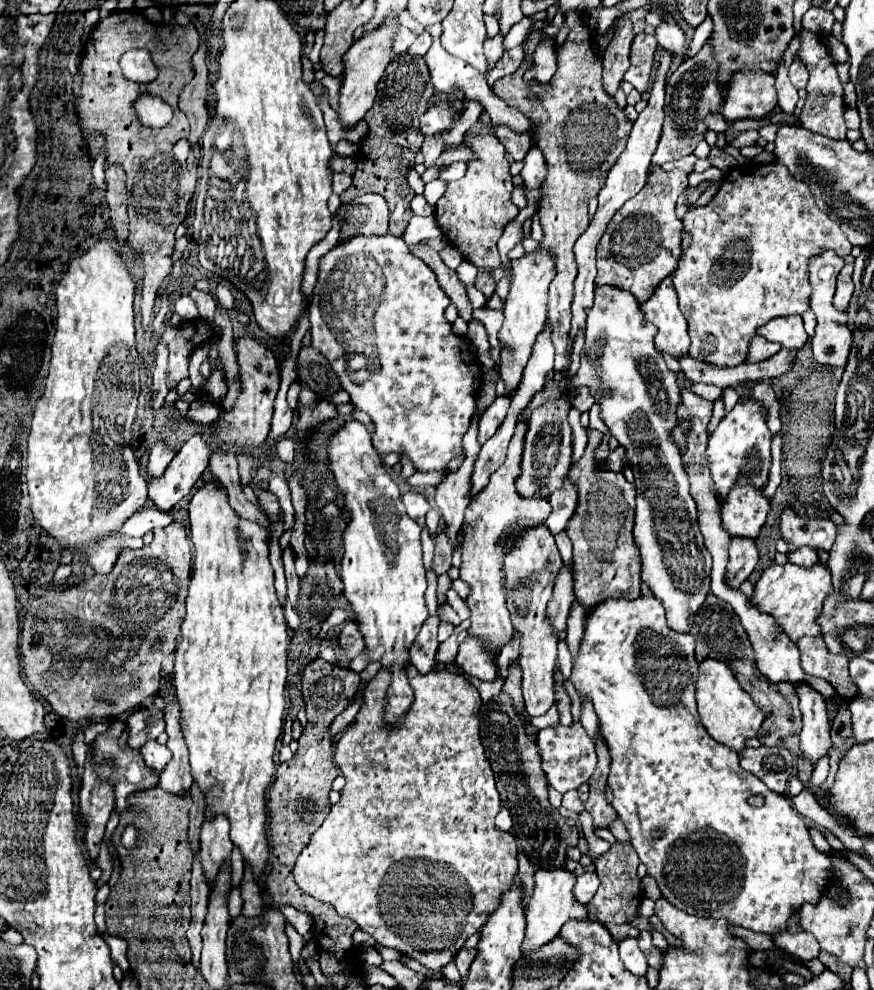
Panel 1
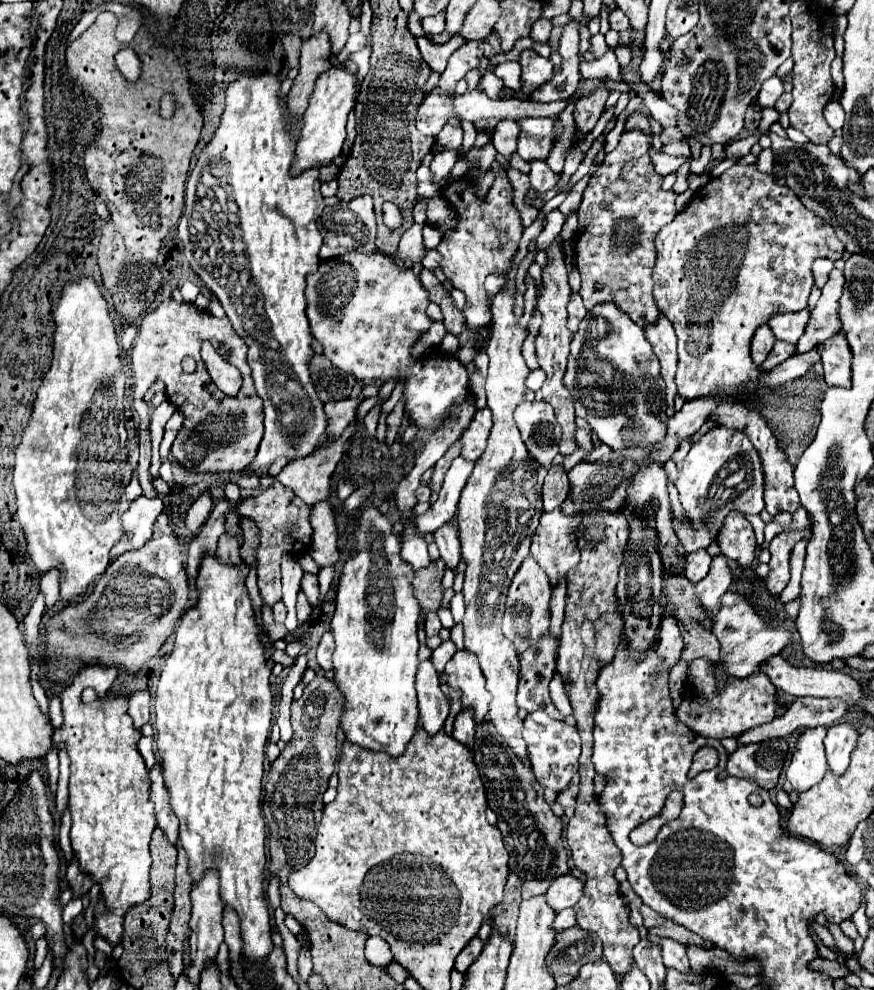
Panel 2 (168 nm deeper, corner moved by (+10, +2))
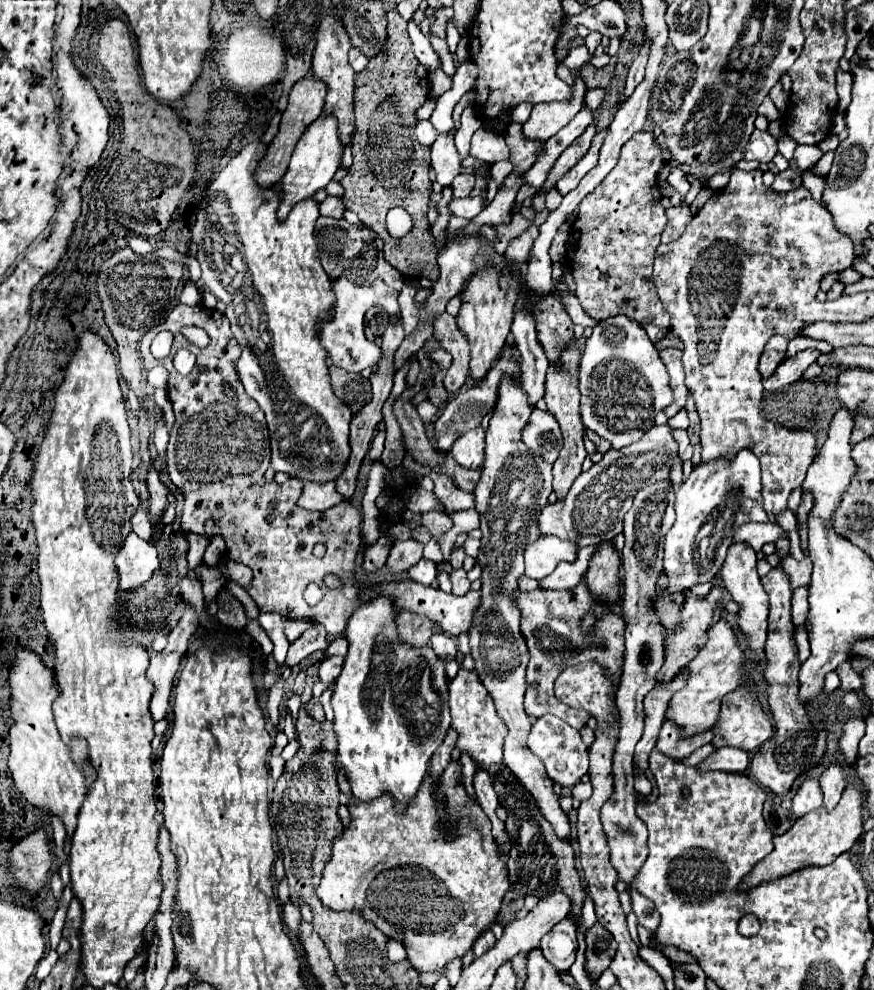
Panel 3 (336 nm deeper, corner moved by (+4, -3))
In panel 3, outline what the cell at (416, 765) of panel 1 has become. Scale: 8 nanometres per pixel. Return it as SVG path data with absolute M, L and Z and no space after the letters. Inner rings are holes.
M446 769L438 779L426 775L416 797L410 799L404 811L396 809L396 801L390 793L382 793L368 803L350 797L348 811L350 823L342 829L340 837L334 839L332 859L326 863L320 883L314 887L322 905L334 911L360 913L388 939L400 941L408 953L408 961L418 973L440 971L450 961L462 959L478 935L490 929L510 887L506 857L492 835L490 819L480 803L466 793L462 769ZM440 793L448 817L446 823L442 823L438 815L440 801L436 795Z

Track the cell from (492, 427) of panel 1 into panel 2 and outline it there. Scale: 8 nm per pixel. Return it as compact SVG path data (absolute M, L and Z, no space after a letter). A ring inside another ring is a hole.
M488 408L478 410L474 420L468 424L468 428L460 436L460 444L462 444L460 456L464 460L480 458L480 454L486 448L486 440L488 440L490 428L492 428L492 414L488 412Z

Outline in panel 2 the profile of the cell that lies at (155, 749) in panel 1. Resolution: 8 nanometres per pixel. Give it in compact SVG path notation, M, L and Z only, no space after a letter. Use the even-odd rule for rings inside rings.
M142 736L138 742L138 750L142 754L142 758L146 760L148 770L156 764L156 750L154 750L154 738L149 736Z

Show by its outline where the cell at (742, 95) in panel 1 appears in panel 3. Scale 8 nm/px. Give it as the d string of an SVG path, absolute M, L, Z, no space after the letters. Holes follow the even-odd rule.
M754 129L750 141L744 149L744 159L756 159L760 163L770 163L776 153L778 153L776 139L772 135L768 135L768 131Z

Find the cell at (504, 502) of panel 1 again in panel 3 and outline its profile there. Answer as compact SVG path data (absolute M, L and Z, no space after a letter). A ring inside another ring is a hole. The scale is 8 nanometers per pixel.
M502 377L498 385L498 399L492 409L490 427L486 431L486 453L484 465L480 469L480 481L474 489L476 511L480 513L482 547L478 553L478 565L482 569L482 599L478 609L472 613L470 625L470 649L476 663L476 673L488 693L492 695L500 719L508 727L504 739L504 763L510 771L530 789L542 815L550 821L558 837L566 839L570 835L570 825L566 813L560 809L558 797L552 791L552 781L548 779L542 761L528 749L526 737L530 733L530 719L524 713L524 671L528 663L528 649L520 633L520 611L516 605L518 579L524 575L524 551L542 533L538 529L538 517L548 495L552 493L552 463L534 455L520 437L532 407L528 405L528 395L516 377Z

